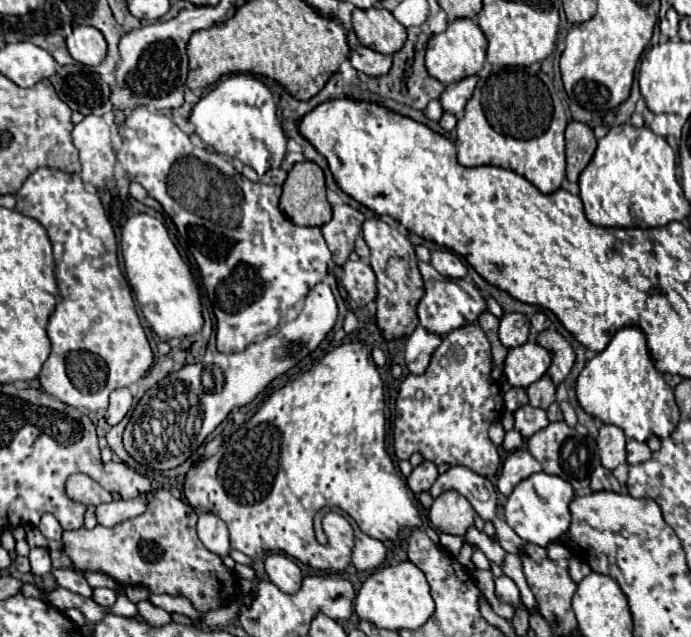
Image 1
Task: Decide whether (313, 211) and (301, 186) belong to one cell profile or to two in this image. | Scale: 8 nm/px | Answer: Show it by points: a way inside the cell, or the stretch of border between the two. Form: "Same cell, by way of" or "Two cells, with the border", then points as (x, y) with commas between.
Same cell, by way of (308, 199)

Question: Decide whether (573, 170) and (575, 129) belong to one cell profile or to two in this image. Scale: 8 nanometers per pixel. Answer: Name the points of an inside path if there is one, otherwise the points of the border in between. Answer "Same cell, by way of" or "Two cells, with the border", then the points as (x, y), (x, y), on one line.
Same cell, by way of (580, 162)

